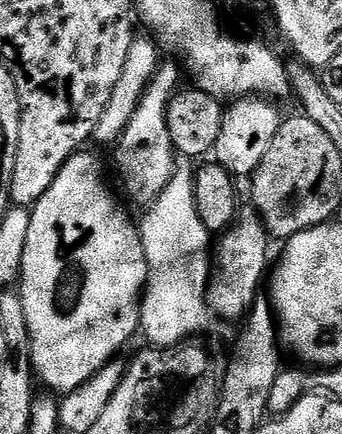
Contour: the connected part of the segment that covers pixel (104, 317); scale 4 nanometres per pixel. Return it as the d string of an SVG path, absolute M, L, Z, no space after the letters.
M81 149L69 157L66 165L62 165L58 177L54 177L54 185L50 185L50 189L46 189L44 196L35 207L31 208L31 214L29 239L26 241L25 252L22 254L18 294L22 301L22 309L26 309L26 325L32 342L32 370L35 378L39 382L41 379L49 387L47 389L49 392L67 393L78 389L86 381L90 381L90 377L94 377L94 373L98 373L98 369L113 362L119 356L116 354L127 345L128 338L134 333L137 334L140 327L141 299L148 284L148 262L137 224L135 222L132 224L131 217L126 212L120 211L111 189L108 188L107 181L104 180L104 167L100 164L99 157L91 155L88 149Z

